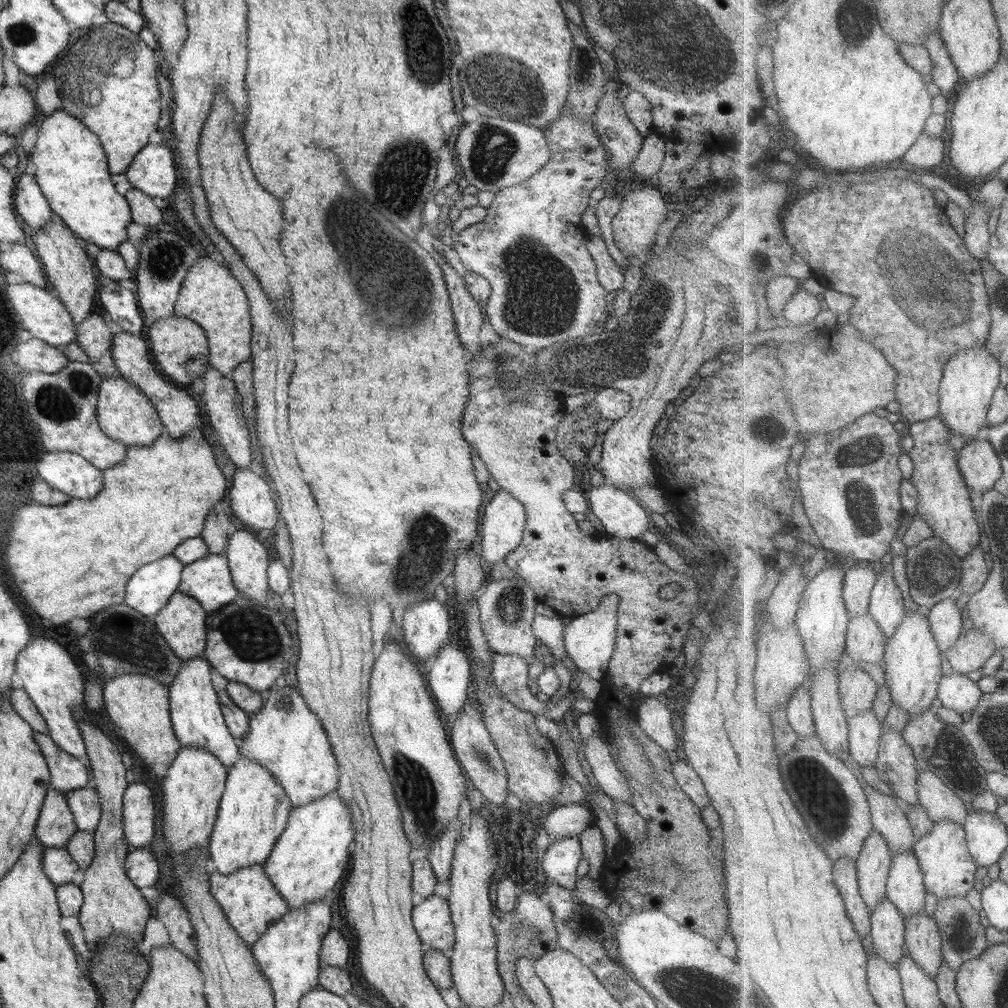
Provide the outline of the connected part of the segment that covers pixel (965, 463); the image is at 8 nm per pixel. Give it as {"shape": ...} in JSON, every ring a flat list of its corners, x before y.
{"shape":[[986,436,969,442,959,458,967,484,971,490,988,492,1003,478,1004,465,994,443]]}

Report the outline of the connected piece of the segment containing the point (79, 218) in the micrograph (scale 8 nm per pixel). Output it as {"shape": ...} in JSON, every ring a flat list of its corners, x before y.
{"shape":[[66,110,50,114,38,128,34,152,28,157,36,166,34,178,48,199,50,209,62,218,76,237,102,248,96,256,99,273,116,282,132,278,133,271,116,252,116,248,128,240,131,209,110,179,107,156,100,139]]}

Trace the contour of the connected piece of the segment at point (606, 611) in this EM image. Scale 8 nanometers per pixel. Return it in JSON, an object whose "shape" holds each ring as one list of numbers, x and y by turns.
{"shape":[[606,594,596,610,571,618,563,634,566,654,574,660,580,671,599,681,605,676,615,650,618,604,619,596]]}

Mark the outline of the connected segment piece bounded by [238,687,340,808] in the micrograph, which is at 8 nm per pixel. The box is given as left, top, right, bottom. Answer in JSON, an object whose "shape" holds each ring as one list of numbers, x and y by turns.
{"shape":[[284,687,265,695,269,696,265,696,262,709,250,714,248,734,238,743,241,755,256,761,276,777,293,808,336,791,340,765,332,753,328,733,310,711,299,689]]}

